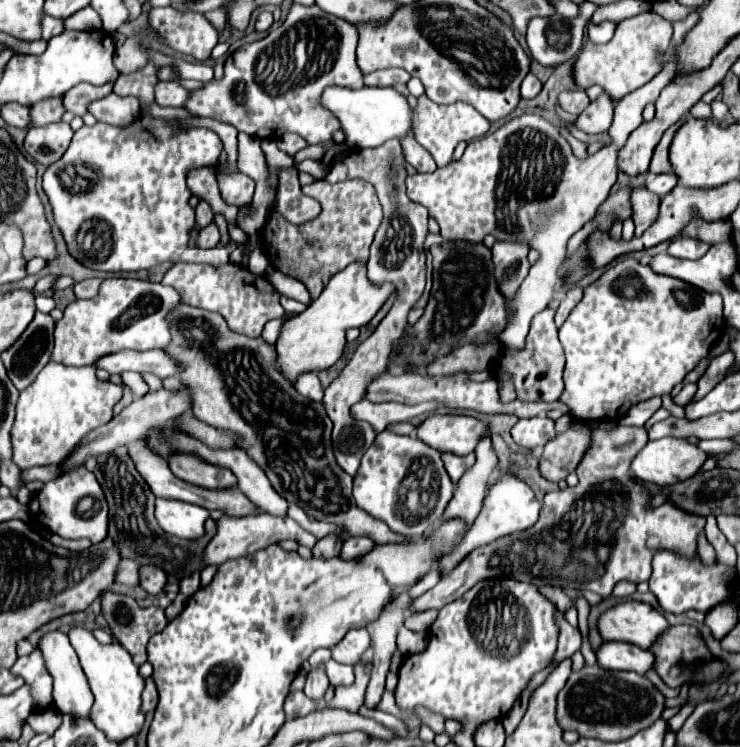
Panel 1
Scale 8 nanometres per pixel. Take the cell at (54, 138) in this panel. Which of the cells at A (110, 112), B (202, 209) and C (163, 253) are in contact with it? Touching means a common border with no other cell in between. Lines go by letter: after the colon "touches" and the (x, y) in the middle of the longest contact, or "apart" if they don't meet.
A: apart
B: apart
C: touches (63, 153)

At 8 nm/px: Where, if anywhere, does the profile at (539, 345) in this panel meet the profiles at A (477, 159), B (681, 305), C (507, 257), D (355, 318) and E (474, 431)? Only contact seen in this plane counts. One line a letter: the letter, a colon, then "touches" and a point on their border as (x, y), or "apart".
A: touches (527, 333)
B: touches (564, 364)
C: apart
D: apart
E: apart

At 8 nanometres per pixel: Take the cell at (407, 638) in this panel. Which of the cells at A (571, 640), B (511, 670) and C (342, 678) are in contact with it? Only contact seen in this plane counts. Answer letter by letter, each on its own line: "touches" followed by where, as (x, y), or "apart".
A: apart
B: touches (419, 651)
C: apart

